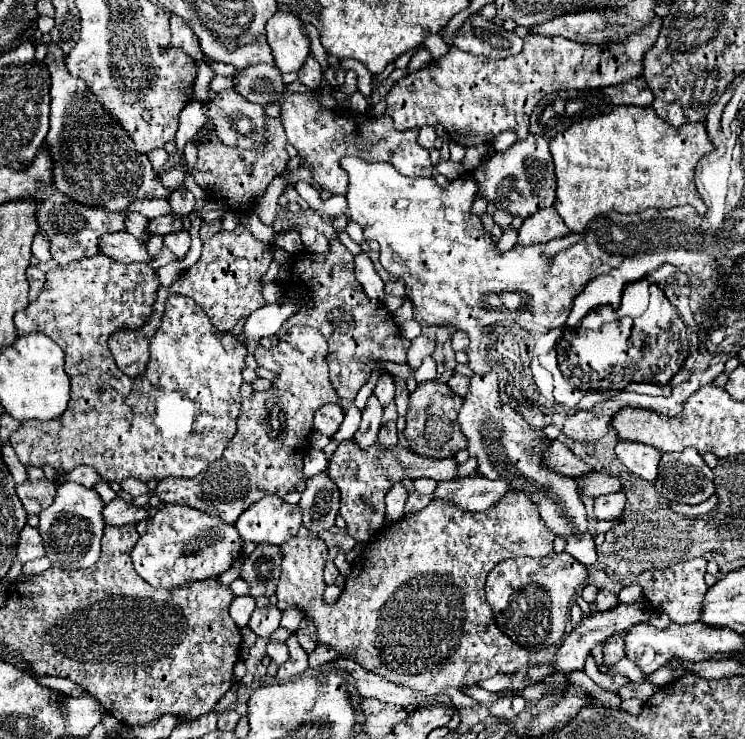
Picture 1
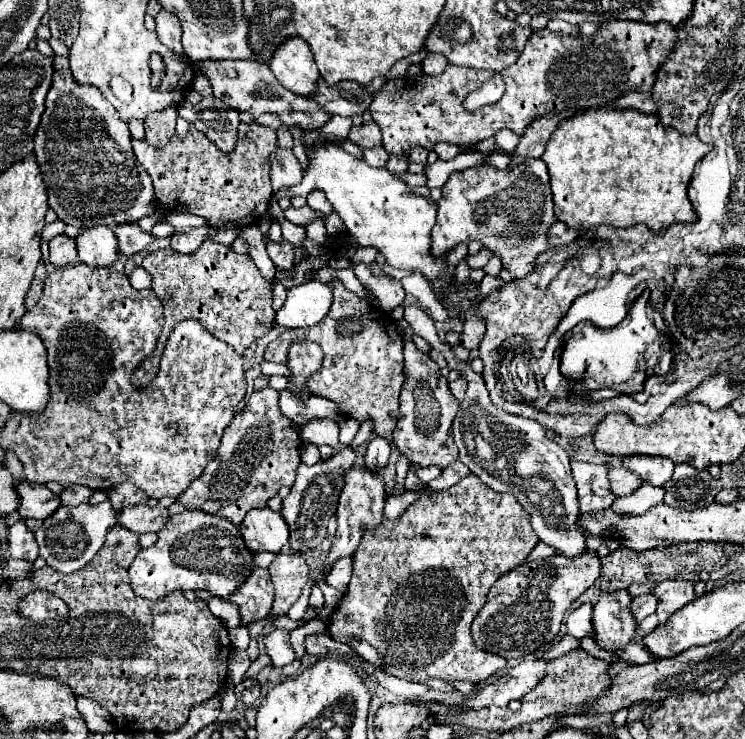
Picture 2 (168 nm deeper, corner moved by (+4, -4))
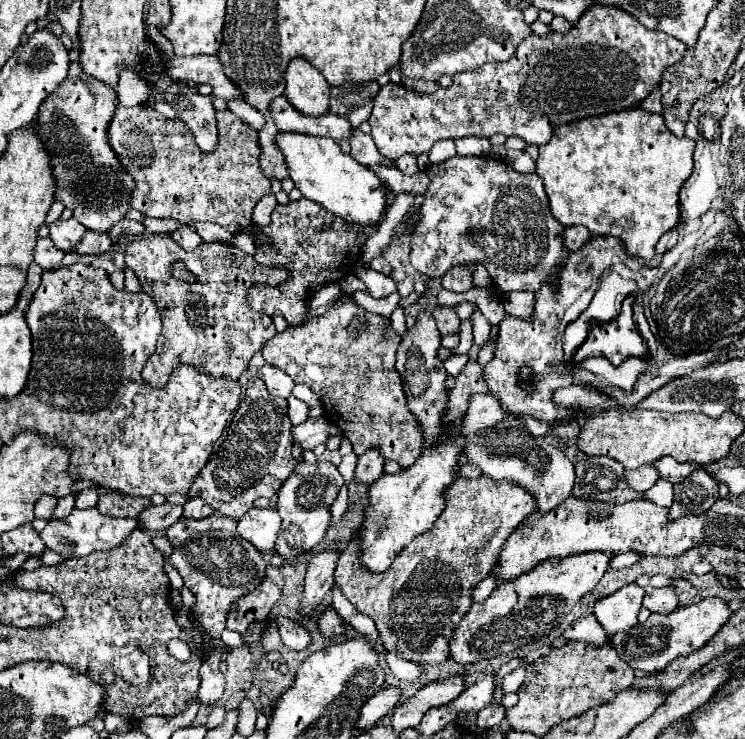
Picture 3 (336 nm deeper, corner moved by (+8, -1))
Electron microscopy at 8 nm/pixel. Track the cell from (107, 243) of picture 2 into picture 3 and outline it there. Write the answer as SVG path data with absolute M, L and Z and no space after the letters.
M73 217L67 219L67 221L59 219L59 221L55 221L55 223L49 225L49 237L65 253L79 243L79 239L83 237L83 233L87 233L87 229L77 219L73 219Z

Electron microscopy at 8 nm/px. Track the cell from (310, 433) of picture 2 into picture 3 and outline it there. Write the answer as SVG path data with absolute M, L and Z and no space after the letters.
M325 417L307 419L305 423L293 427L293 439L303 449L315 449L317 445L327 441L327 431L329 431L329 423Z

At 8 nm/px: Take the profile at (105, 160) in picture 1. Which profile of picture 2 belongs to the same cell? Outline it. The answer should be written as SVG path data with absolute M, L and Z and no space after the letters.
M55 56L53 68L53 84L47 92L45 112L35 134L35 156L43 174L43 182L47 186L49 206L65 224L73 224L77 228L125 224L149 216L155 210L155 192L149 174L141 172L141 166L133 154L127 124L119 118L117 110L103 98L103 94L95 86L83 86L73 80L65 56Z

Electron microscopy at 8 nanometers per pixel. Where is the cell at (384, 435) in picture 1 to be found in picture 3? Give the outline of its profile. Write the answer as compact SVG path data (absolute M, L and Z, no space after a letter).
M369 449L367 453L363 453L359 457L357 471L355 471L355 481L371 485L373 481L377 481L377 477L383 475L383 463L385 463L383 455L377 449Z

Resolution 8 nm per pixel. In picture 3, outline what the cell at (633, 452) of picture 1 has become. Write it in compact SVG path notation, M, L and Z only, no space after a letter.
M663 457L661 461L653 463L657 467L657 471L661 473L663 479L671 481L671 483L679 483L685 477L689 477L689 473L693 473L693 469L699 469L699 465L689 465L689 463L677 463L673 457Z

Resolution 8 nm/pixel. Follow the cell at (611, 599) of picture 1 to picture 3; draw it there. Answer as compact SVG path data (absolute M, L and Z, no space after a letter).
M631 583L595 603L595 617L607 635L627 631L637 625L643 593L645 591L639 585Z

